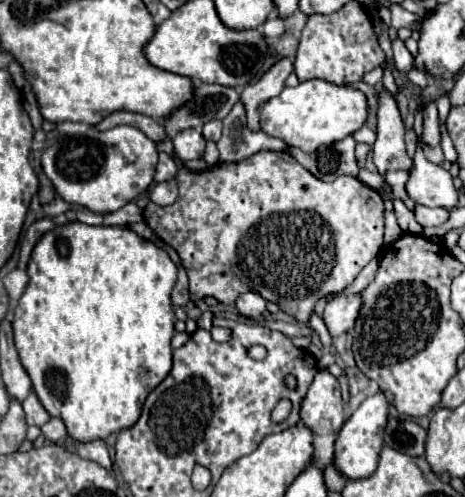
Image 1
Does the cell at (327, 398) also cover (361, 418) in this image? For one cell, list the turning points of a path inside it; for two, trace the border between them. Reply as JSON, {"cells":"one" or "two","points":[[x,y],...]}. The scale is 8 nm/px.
{"cells":"two","points":[[333,460],[336,437],[338,437],[338,433],[340,432],[342,425],[346,422],[347,415]]}

